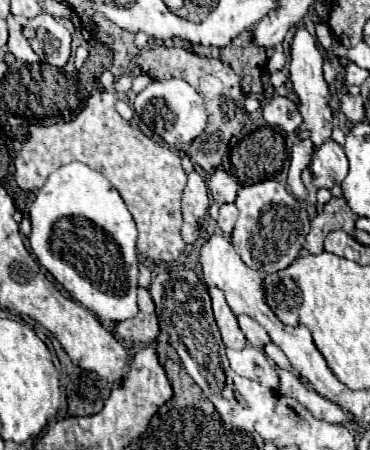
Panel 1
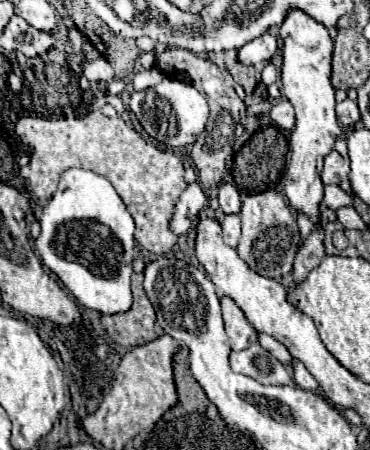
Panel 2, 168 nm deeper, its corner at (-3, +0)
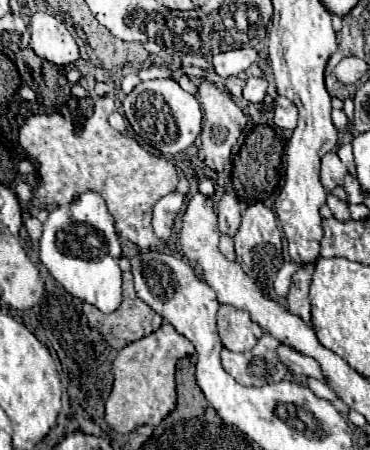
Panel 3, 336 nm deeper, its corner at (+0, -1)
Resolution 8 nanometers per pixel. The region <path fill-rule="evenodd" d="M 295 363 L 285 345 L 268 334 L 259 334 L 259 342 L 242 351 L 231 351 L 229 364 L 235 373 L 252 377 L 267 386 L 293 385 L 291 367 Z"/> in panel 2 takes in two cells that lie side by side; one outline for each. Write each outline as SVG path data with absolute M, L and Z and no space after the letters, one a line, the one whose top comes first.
M259 334L259 345L262 348L267 349L273 357L276 357L280 363L283 363L287 367L292 367L295 363L294 357L290 355L285 345L282 345L280 341L274 339L274 337L268 334Z
M259 343L242 351L231 351L229 364L235 373L252 377L255 381L267 386L293 385L290 367L280 363L267 349Z

